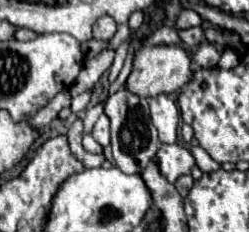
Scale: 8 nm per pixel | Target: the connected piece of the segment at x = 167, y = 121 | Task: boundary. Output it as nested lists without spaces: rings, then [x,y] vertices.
[[[156,95],[150,99],[150,117],[160,133],[162,143],[176,143],[176,129],[180,113],[176,103],[168,95]]]

